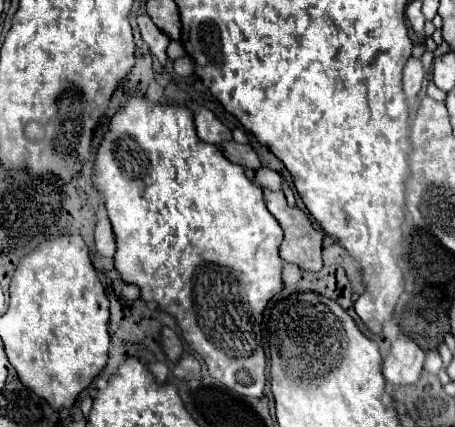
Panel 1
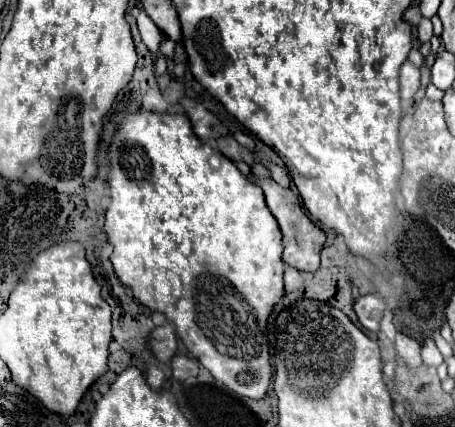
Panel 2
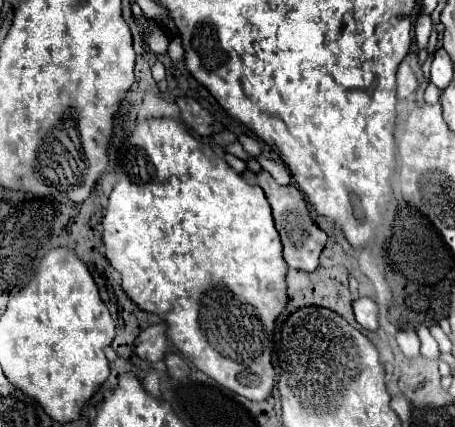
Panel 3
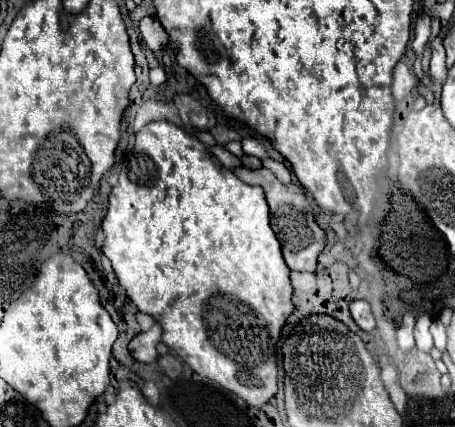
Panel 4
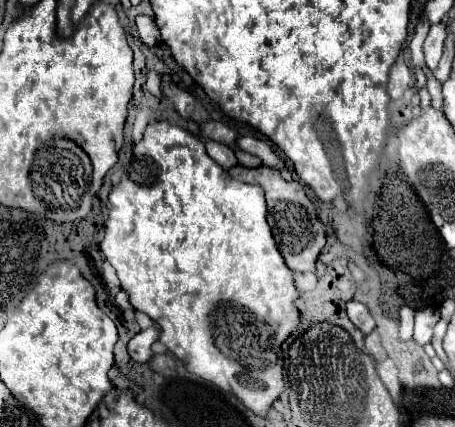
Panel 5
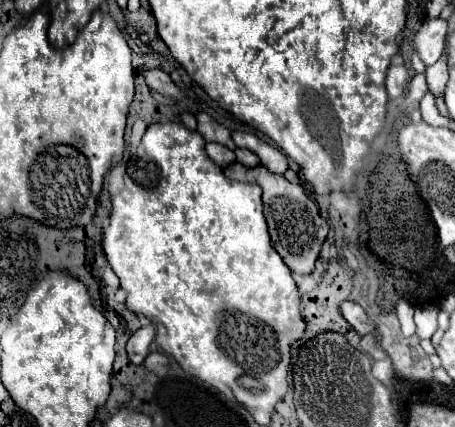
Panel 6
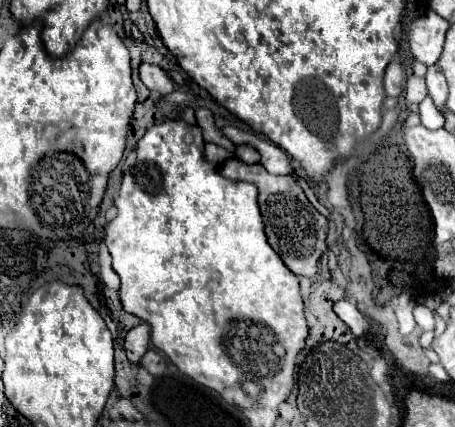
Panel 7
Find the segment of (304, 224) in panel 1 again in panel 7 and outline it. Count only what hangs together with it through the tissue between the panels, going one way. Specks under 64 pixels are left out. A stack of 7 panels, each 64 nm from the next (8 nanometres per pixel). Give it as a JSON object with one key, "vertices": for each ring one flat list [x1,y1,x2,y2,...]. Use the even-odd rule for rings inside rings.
{"vertices":[[232,158,220,164,220,174,230,180,244,180,258,186,258,204,266,226,268,244,280,254,284,264,296,276,314,276,316,264,326,248,326,234,328,234,328,220,308,202,302,188,290,176,272,176,266,172,262,164,244,164,238,158]]}

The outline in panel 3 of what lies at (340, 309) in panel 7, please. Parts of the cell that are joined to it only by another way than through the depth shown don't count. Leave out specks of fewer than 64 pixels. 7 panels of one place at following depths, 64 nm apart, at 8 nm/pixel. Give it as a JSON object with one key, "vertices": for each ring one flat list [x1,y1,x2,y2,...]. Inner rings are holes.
{"vertices":[[358,298,354,304,356,322,366,330,378,330,378,304,372,298]]}

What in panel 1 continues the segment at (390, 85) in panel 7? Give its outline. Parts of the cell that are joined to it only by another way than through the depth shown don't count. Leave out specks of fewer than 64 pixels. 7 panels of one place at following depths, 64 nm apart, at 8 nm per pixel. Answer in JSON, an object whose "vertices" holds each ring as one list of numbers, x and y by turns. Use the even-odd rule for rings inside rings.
{"vertices":[[410,58,404,66,404,94,408,98,414,98,418,96,420,88,422,88,422,82,424,82,424,66,420,62,420,58]]}

